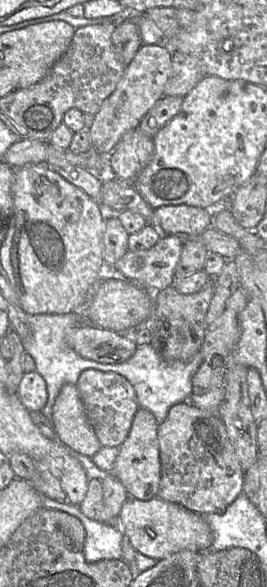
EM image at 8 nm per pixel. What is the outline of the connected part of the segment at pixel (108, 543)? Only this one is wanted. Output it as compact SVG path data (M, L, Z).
M41 495L43 508L65 512L80 520L85 529L84 557L86 562L97 562L104 559L122 558L122 533L115 525L101 523L85 516L79 506L73 505L68 501L52 500Z

